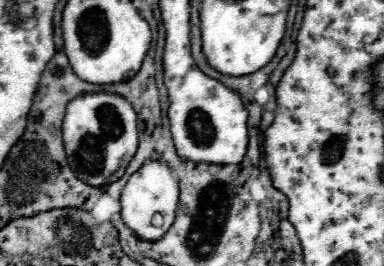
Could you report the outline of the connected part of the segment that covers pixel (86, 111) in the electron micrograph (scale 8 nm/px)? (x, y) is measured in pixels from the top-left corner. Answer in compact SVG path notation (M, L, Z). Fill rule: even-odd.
M112 92L78 94L66 106L62 134L72 172L90 186L104 186L124 174L138 148L136 110L126 98Z

